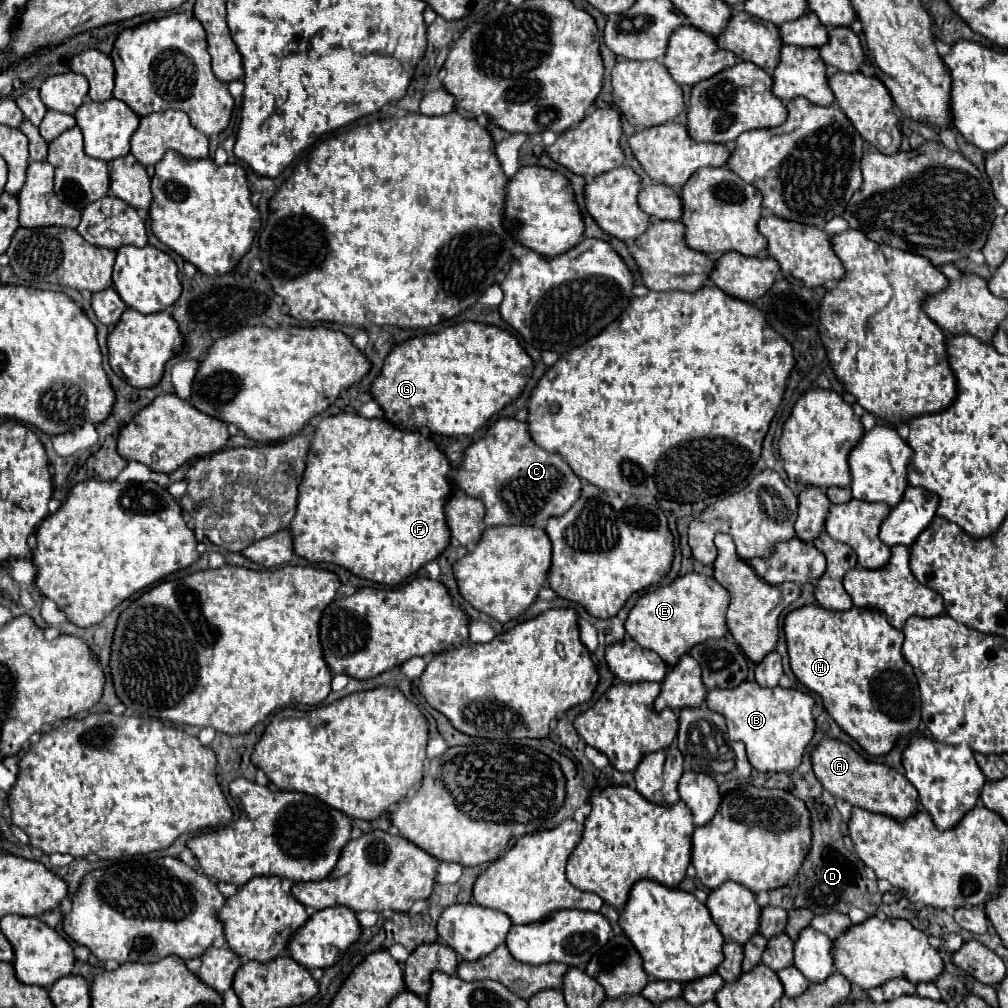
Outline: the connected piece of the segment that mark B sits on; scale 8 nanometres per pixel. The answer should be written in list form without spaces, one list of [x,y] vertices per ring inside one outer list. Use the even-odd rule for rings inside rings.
[[[745,680],[735,688],[707,690],[705,704],[725,718],[729,736],[745,744],[751,766],[763,774],[795,770],[815,732],[811,714],[815,702],[809,694],[795,688],[761,688],[753,680]]]

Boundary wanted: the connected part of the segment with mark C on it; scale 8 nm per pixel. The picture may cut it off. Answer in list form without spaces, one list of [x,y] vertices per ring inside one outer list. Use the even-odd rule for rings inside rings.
[[[515,418],[495,420],[481,440],[465,448],[453,482],[467,496],[483,502],[485,526],[519,524],[543,528],[547,518],[565,514],[581,490],[581,480],[569,464],[561,456],[539,448],[531,440],[527,424]]]

